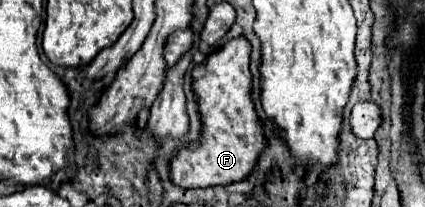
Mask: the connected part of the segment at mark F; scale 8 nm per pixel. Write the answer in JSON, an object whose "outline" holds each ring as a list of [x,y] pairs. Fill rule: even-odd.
{"outline":[[[243,37],[229,39],[219,51],[211,53],[205,63],[193,69],[193,91],[199,99],[199,111],[203,117],[203,139],[201,143],[185,145],[171,159],[171,181],[185,189],[229,185],[247,179],[259,151],[267,145],[265,127],[257,117],[251,85],[253,75],[249,69],[251,43]]]}

